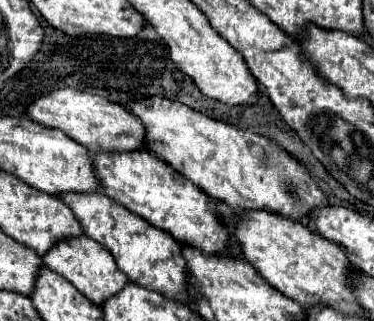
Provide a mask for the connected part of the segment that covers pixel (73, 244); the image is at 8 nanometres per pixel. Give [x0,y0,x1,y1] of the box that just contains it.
[43,235,125,303]

